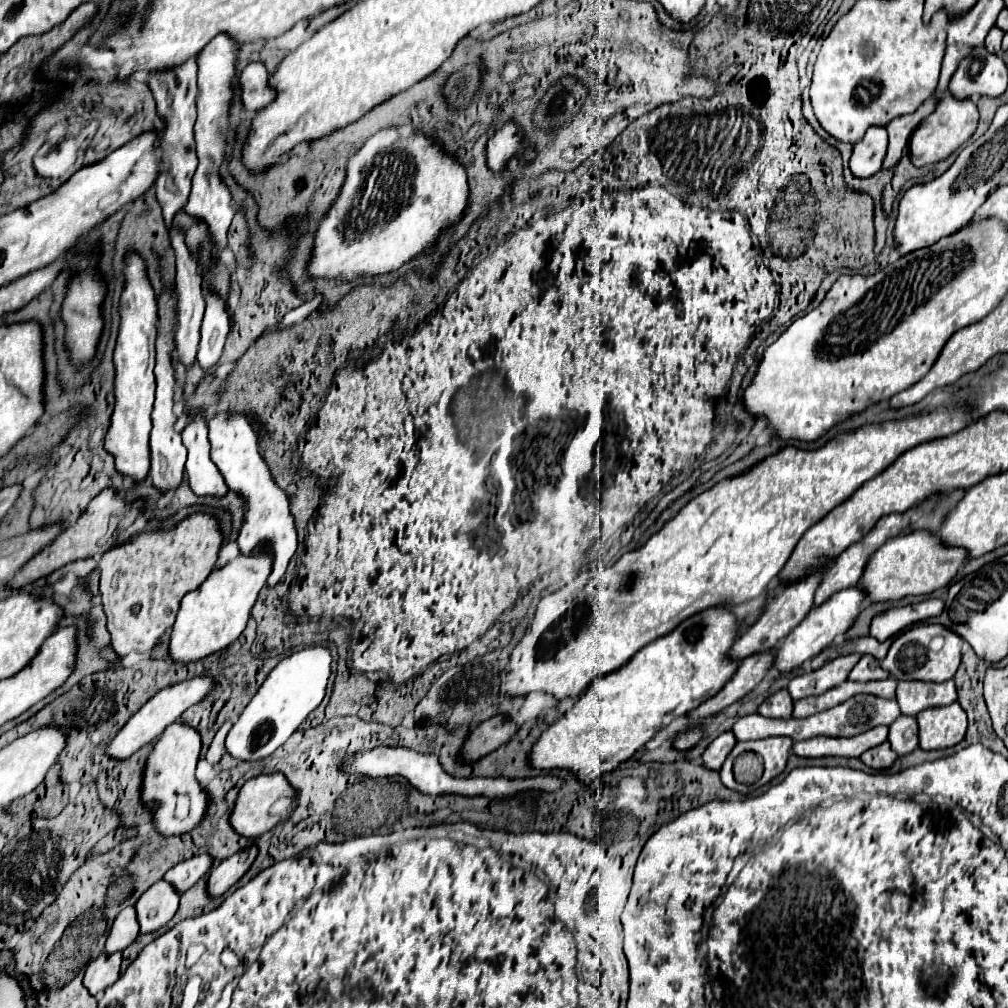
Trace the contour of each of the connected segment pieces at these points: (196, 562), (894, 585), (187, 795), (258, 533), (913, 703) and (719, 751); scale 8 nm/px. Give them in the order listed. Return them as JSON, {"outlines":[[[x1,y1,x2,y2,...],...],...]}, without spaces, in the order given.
{"outlines":[[[193,514,169,532,139,534,103,554,99,562,99,592,111,646,119,656,151,652,165,630,173,626,181,598,199,588,211,574,221,542,217,520,209,514]],[[917,530,907,536,897,536,885,542,873,558,865,564,863,576,857,586,867,594,867,600,877,602,897,602,905,596,921,596,931,594,951,582,951,578,957,574,957,570,965,564,965,552,953,550,947,546,941,546,941,540,937,534]],[[175,722,165,728,165,732,155,742,143,768,141,782,141,802,149,808,153,816,155,830,163,836,175,836,191,832,207,810,207,794,195,780,195,766,201,752,201,738,191,726]],[[217,414,215,418,209,420,209,440,211,440,211,458,215,466,221,470,229,490,233,490,243,498,245,518,237,536,239,552,243,556,253,556,253,550,257,546,267,546,269,540,273,566,267,584,275,586,285,574,285,568,297,550,297,532,293,516,289,514,287,496,275,486,273,476,269,474,265,460,261,458,257,434,245,418,239,418,239,414]],[[953,680,933,684,933,682,899,682,897,684,897,704,901,714,917,716,921,710,935,706,949,706,957,700]],[[723,732,721,736,717,736,709,748,703,752,703,766,709,770,721,770,727,754,733,750,735,746,735,738,733,732]]]}

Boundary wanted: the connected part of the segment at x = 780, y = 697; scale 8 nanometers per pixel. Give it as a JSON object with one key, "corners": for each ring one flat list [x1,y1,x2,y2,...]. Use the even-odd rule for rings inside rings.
{"corners":[[787,690,775,692,759,706,759,714,765,718,789,718,791,712,793,712,793,700,789,698]]}

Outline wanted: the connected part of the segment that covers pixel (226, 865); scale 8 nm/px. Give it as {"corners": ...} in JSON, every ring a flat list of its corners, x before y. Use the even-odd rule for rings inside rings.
{"corners":[[253,844,249,848,249,856,247,858,239,858,241,854,233,854,225,860,221,860,213,870,211,870,211,876,209,876,209,884,207,884,207,890,209,894,215,898,215,896,221,896,223,892,227,892,253,864,255,856,257,856,257,846]]}

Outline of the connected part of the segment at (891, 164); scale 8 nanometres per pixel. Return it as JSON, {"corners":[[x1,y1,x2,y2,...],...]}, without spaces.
{"corners":[[929,98,913,114,907,114,907,116,901,116,901,118,895,118,893,122,889,122,889,126,887,126,887,132,889,132,889,148,887,148,887,156,883,160,883,170,891,170,891,168,895,168,899,164,901,156,907,150,907,142,909,142,913,130,919,126,919,122,925,116,929,116,935,110,935,106,937,104,933,102,933,98]]}

